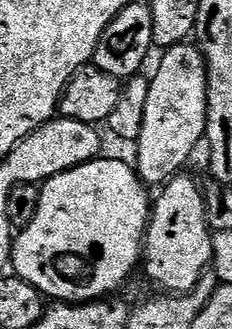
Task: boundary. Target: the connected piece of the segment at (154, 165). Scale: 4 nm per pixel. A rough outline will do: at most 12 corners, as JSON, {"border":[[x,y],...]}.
{"border":[[169,46],[151,75],[134,167],[159,187],[204,142],[206,64]]}

